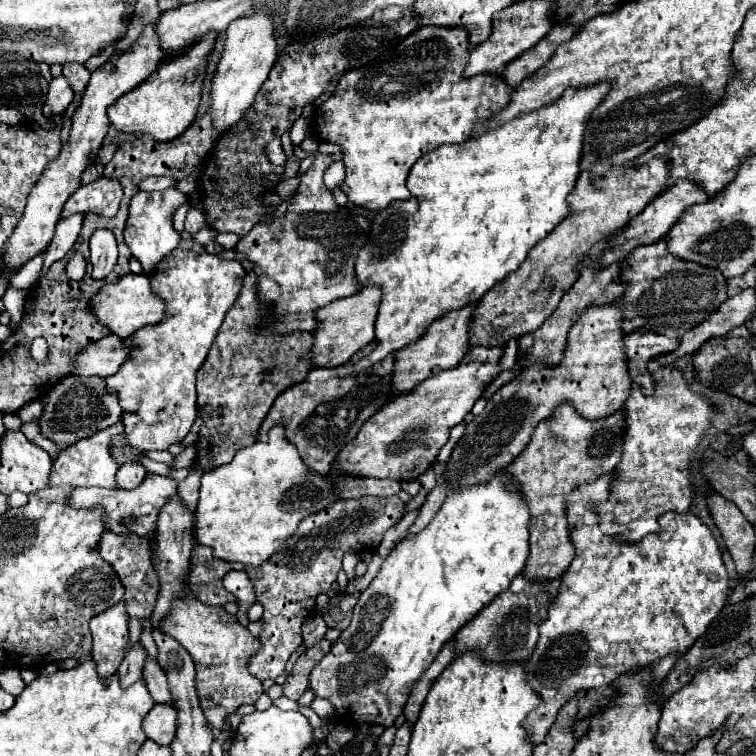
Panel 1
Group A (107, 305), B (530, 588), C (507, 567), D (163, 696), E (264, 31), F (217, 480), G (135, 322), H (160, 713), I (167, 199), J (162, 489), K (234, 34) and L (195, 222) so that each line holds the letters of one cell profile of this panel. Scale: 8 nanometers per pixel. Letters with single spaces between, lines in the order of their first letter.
A G
B
C
D
E K
F
H
I
J
L

